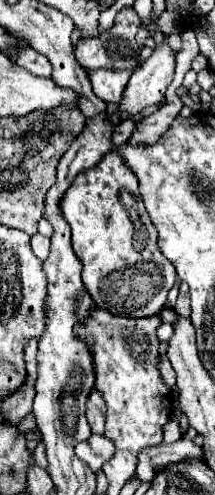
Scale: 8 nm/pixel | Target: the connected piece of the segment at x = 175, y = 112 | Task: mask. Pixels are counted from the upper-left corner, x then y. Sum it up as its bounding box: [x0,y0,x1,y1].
[127,86,183,146]

